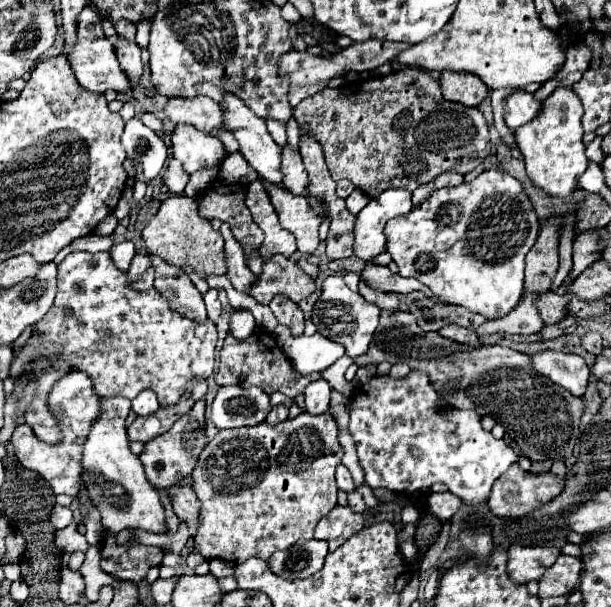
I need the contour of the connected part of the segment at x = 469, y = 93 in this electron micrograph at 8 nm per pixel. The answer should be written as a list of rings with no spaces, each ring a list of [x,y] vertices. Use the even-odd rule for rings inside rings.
[[[442,72],[440,88],[446,100],[460,102],[464,106],[480,106],[488,96],[488,86],[480,82],[478,76],[468,72]]]

